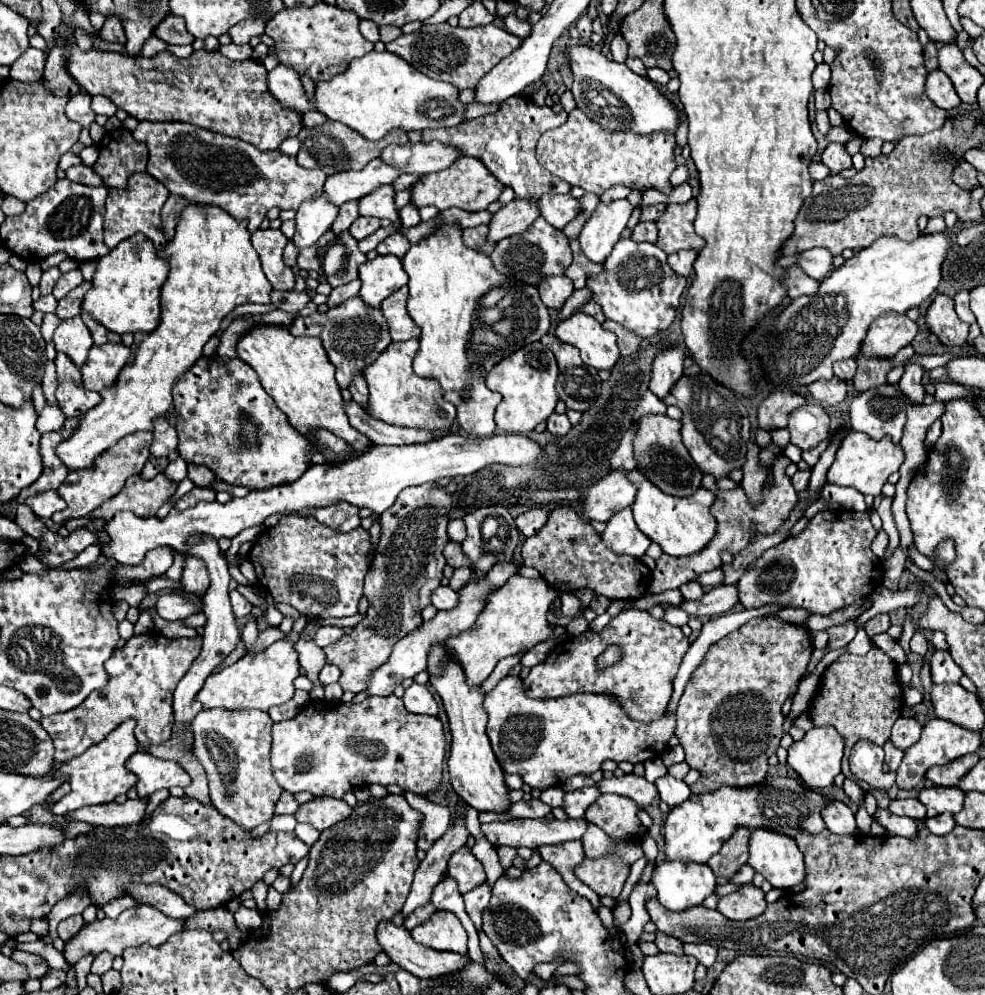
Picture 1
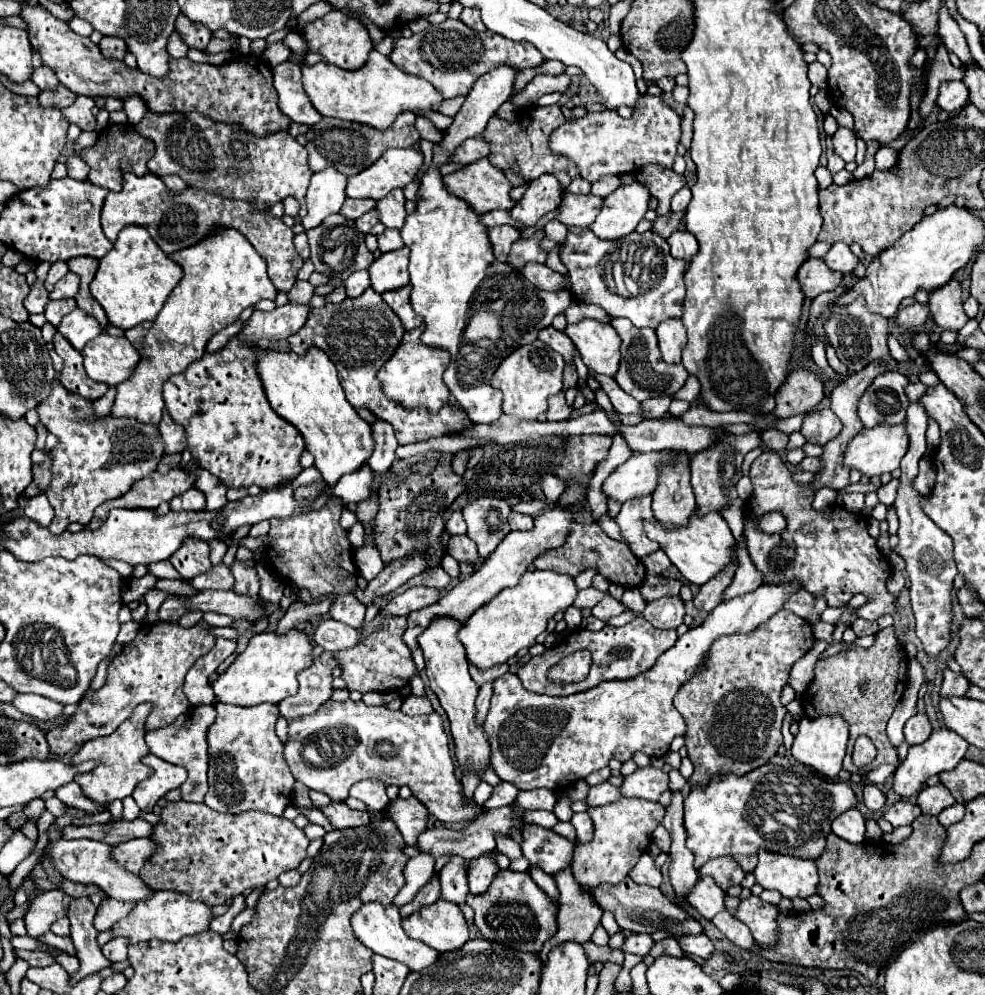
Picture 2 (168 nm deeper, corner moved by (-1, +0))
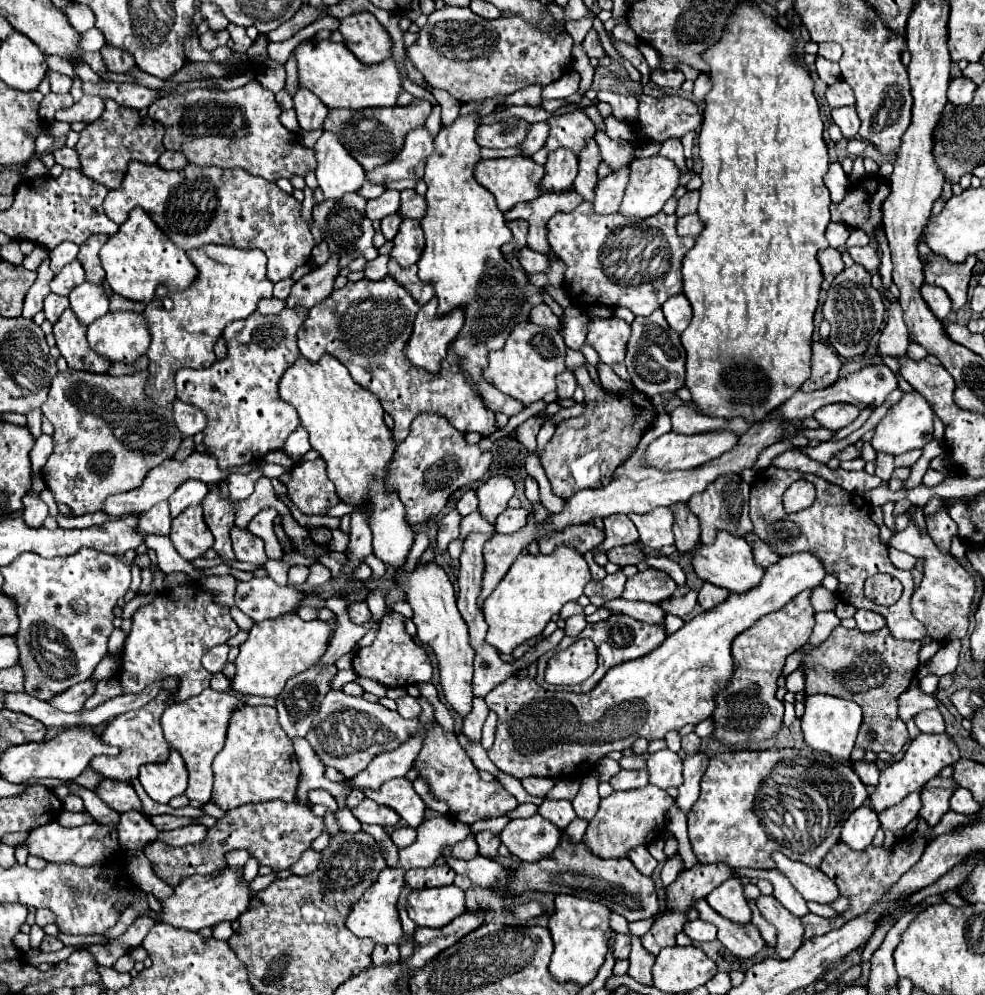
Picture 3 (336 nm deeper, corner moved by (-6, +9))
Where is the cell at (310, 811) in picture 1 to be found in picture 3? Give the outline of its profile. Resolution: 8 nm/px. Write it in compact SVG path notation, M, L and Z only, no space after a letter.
M363 799L357 807L351 809L351 813L361 821L361 823L377 823L381 827L395 825L399 821L399 815L393 809L387 809L383 805L377 805L371 799Z

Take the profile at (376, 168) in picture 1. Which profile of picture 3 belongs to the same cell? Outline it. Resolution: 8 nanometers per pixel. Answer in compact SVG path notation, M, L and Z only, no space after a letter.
M425 127L413 129L403 143L403 149L383 165L377 165L365 177L377 185L387 185L389 181L399 179L421 179L425 159L433 153L433 137L427 133Z

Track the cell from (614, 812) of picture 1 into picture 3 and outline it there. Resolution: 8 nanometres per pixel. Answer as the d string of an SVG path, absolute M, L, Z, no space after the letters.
M653 785L635 791L613 791L609 797L601 799L597 815L589 821L583 843L593 855L601 859L621 859L627 857L629 849L637 845L649 845L653 839L661 837L665 831L667 811L673 805L673 797Z

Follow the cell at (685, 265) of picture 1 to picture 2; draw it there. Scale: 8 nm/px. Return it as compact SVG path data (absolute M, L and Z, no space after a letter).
M680 230L680 232L672 234L672 236L668 238L668 244L670 244L670 248L672 248L672 256L674 256L674 258L682 258L682 260L686 260L686 262L688 262L688 260L696 254L696 250L698 250L698 242L696 242L694 234L690 234L688 230Z

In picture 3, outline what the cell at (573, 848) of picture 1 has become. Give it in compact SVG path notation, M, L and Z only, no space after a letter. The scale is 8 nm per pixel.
M539 813L527 819L511 819L501 833L501 843L519 859L537 863L551 857L561 843L561 829Z

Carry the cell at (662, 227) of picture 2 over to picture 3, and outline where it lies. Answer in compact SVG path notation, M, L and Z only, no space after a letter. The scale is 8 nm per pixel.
M687 191L687 193L679 199L675 215L677 215L677 217L685 217L685 215L695 213L695 211L697 211L697 203L699 203L699 191Z

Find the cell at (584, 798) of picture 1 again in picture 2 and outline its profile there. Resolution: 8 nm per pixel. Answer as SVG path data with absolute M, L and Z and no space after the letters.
M602 782L602 784L594 786L594 788L590 788L586 800L588 800L590 806L604 806L604 804L616 802L618 798L622 798L620 788L618 786L612 786L610 782Z

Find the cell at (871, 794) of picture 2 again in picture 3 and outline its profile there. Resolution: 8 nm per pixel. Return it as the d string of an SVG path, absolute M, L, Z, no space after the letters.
M861 759L861 761L857 761L853 767L855 767L859 779L861 779L865 785L871 785L871 787L877 785L877 781L879 781L879 769L877 769L875 763L865 763L865 761Z

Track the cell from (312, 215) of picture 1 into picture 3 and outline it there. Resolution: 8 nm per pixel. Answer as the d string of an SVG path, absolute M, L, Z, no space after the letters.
M325 131L313 149L317 157L315 175L325 199L339 199L363 185L363 167L341 147L335 133Z

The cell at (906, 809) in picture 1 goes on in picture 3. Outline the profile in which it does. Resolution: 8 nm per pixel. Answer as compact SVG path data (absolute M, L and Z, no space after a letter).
M909 793L903 801L899 801L897 805L889 807L889 809L883 809L879 813L879 821L881 821L881 827L883 829L891 829L891 831L897 831L897 829L903 829L907 827L909 821L913 821L917 817L921 809L921 797L919 793Z

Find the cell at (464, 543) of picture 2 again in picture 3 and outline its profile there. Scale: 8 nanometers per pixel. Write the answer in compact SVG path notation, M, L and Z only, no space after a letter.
M475 511L475 513L471 513L469 517L463 517L459 539L463 541L469 533L493 533L493 531L495 531L495 527L493 527L491 523L487 523L487 521Z

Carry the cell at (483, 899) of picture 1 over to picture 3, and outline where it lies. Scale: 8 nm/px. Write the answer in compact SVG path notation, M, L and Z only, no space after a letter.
M479 831L479 833L475 835L475 841L477 841L477 845L479 845L479 855L481 855L481 857L491 857L491 859L495 859L495 857L499 855L497 849L499 849L501 841L499 841L497 835L493 835L493 833L489 833L489 831Z

